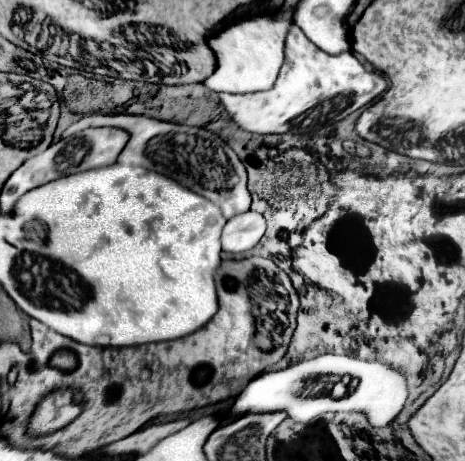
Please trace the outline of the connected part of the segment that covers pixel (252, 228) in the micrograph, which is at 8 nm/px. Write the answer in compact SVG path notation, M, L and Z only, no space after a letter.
M242 212L230 218L222 230L222 250L224 252L246 252L258 244L264 236L266 222L264 216L258 212Z

